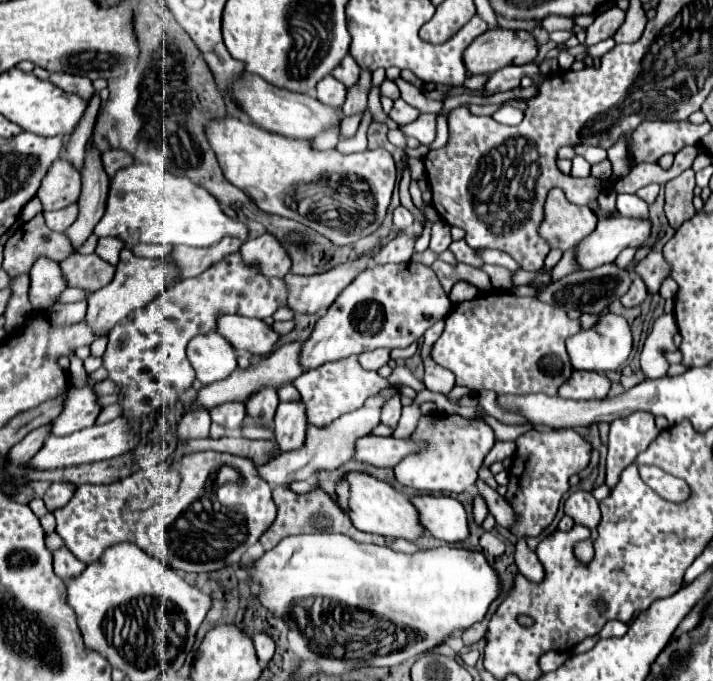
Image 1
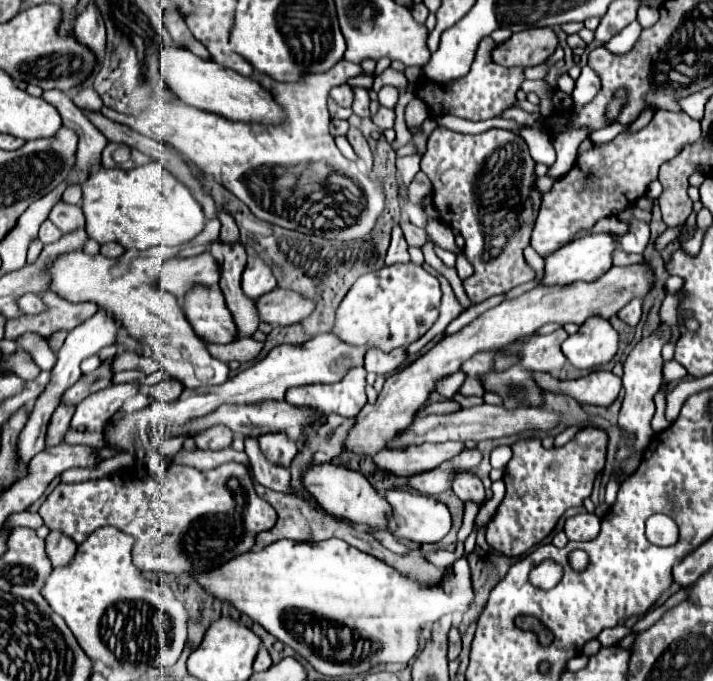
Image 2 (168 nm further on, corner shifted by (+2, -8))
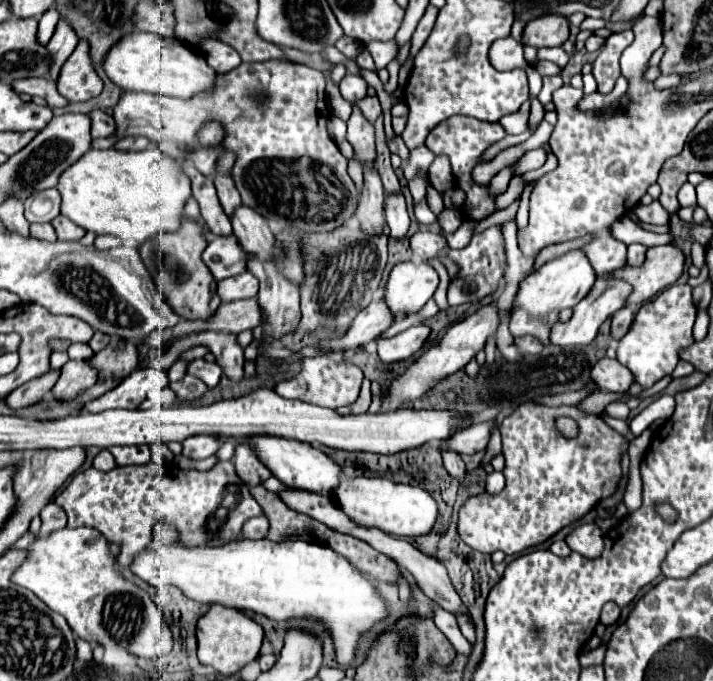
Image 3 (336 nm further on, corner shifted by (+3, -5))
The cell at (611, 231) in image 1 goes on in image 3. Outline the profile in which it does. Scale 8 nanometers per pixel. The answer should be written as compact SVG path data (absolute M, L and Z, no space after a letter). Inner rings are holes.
M571 250L547 264L543 264L537 272L529 274L515 294L513 310L511 310L511 334L517 336L537 336L545 344L549 344L549 328L557 322L557 314L563 308L573 308L593 286L595 272L587 260L587 256L581 250Z

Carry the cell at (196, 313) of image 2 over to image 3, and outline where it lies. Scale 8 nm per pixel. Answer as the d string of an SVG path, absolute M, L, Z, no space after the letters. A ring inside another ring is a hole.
M187 216L181 218L179 232L159 232L151 240L139 246L139 256L143 264L149 268L157 290L165 296L167 304L177 312L181 318L187 320L207 320L215 314L217 306L221 304L217 296L217 282L213 274L205 266L201 254L207 246L207 226L203 222L191 220Z

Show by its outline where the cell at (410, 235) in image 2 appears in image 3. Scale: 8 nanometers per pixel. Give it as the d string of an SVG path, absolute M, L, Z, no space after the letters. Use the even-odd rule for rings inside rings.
M419 230L411 236L411 250L413 250L411 260L413 262L429 262L437 258L437 254L445 248L447 248L447 242L443 236L437 236L425 230Z

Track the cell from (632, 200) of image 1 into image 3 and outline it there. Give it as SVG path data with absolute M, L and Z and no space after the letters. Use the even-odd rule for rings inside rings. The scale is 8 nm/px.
M629 244L627 266L641 266L643 260L645 260L645 252L647 252L647 246L643 246L643 244Z

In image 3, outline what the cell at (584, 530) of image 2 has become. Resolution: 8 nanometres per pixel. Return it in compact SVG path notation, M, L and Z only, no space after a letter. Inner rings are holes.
M583 524L575 528L565 542L573 552L585 558L597 558L603 552L603 532L597 524Z

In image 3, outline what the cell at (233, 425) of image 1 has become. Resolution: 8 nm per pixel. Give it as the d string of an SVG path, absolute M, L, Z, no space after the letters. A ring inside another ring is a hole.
M189 436L189 440L181 442L183 446L183 456L193 458L193 460L203 460L209 458L217 452L221 442L215 436Z

